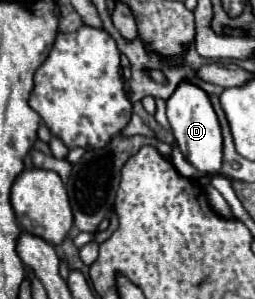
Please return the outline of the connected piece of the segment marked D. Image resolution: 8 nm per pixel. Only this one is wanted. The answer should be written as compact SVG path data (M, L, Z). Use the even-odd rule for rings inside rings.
M181 83L177 91L167 101L167 119L171 123L171 131L175 135L175 143L185 155L185 159L201 173L221 173L221 157L223 157L223 139L217 115L211 107L207 93L191 83Z

